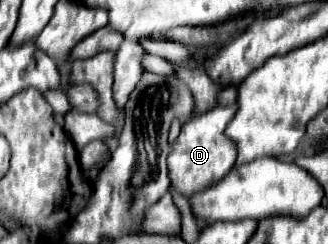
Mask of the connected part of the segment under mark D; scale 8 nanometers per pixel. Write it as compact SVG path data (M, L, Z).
M237 103L233 105L217 105L215 109L191 117L183 127L181 135L169 149L169 179L171 189L177 193L183 193L185 197L191 197L193 193L199 193L207 189L213 181L219 181L229 169L235 165L237 159L237 147L235 141L225 135L225 127L237 113Z

